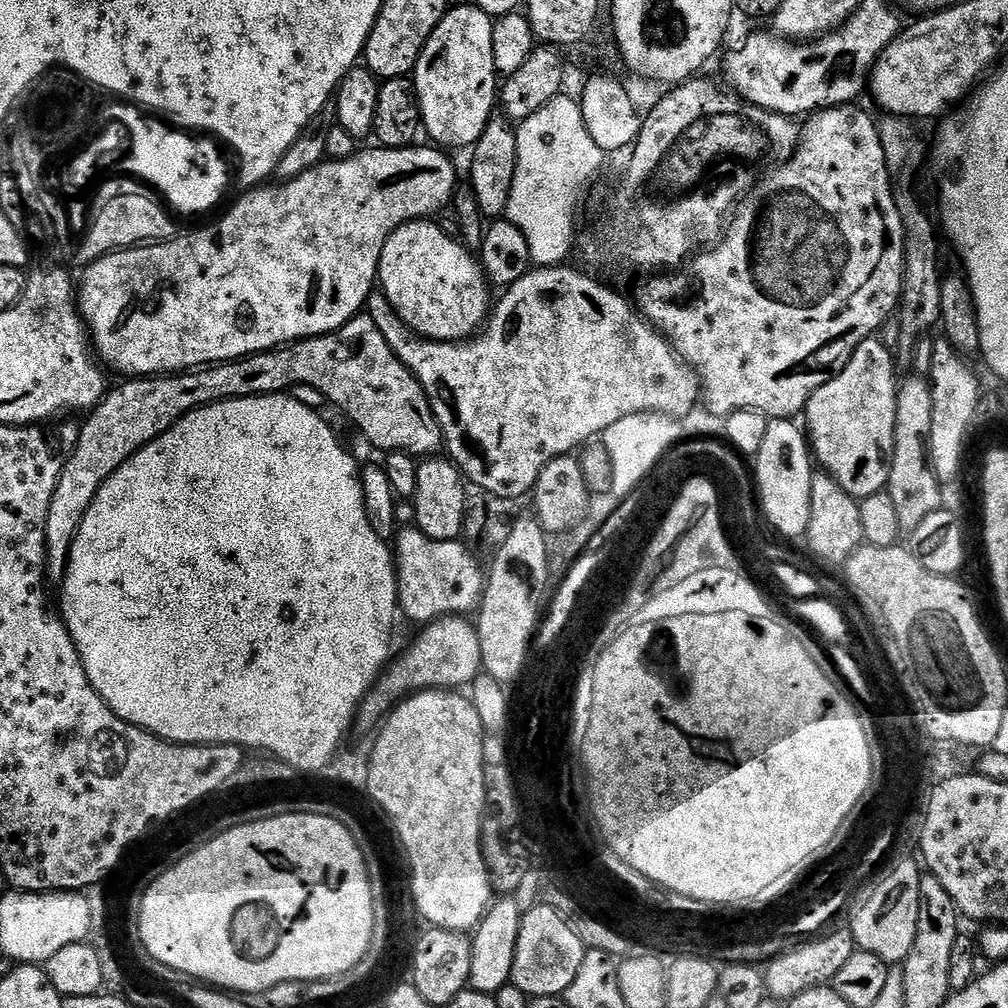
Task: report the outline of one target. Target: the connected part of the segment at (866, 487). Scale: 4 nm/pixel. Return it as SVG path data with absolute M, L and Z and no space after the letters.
M880 338L864 340L852 351L851 356L836 374L833 380L825 379L824 385L808 400L806 432L810 437L811 451L819 467L832 476L846 494L863 498L862 496L872 496L875 492L883 493L888 486L888 466L892 462L896 425L898 367L893 353Z

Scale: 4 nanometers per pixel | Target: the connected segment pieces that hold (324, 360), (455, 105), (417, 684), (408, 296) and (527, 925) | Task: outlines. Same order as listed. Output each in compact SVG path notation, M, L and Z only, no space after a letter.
M366 314L356 316L349 324L344 324L337 332L328 332L325 336L313 336L310 340L298 340L294 344L287 345L282 348L274 348L270 352L259 352L253 356L246 356L243 360L230 360L227 364L217 364L215 366L205 366L197 368L190 372L182 372L170 376L153 376L151 378L128 378L120 384L116 389L109 391L104 399L87 413L84 428L79 429L76 438L76 447L71 449L70 455L64 462L64 469L58 478L58 486L54 490L54 498L50 502L50 514L46 518L46 554L48 555L48 576L51 579L56 579L56 582L63 581L64 573L68 571L68 555L72 549L74 538L80 529L82 518L86 514L86 510L90 506L90 502L94 502L94 498L98 494L98 490L104 485L118 469L127 462L132 455L138 450L142 450L152 440L157 440L163 432L170 430L177 422L180 421L186 414L193 412L195 408L204 408L207 404L216 404L219 400L237 400L240 396L270 396L273 394L284 394L289 390L295 388L298 384L305 384L306 386L316 387L325 395L327 403L333 408L341 408L350 419L356 423L356 428L373 444L376 448L381 448L384 454L391 454L393 452L403 452L409 456L417 458L432 458L437 455L436 452L445 447L444 435L442 434L442 426L438 422L438 418L434 414L434 410L430 406L430 402L426 398L426 394L422 390L422 386L418 382L418 378L414 378L412 371L400 361L399 358L390 350L390 346L386 342L386 338L382 338L382 334L378 330L378 326L374 326L374 322Z
M475 6L456 8L445 12L442 22L426 42L416 63L414 83L423 131L433 145L441 149L471 149L482 138L489 120L493 119L492 107L498 104L498 73L494 66L494 42L492 41L493 17Z
M457 614L441 616L425 625L418 640L405 654L404 660L391 663L376 682L373 692L365 697L358 712L358 724L364 728L370 728L376 722L378 724L391 711L396 699L403 699L412 691L456 690L459 689L458 686L471 685L483 667L477 627L473 621L467 620L467 617Z
M431 219L412 220L390 234L382 250L379 287L386 294L390 306L418 335L427 340L466 340L483 329L490 315L488 290L490 283L481 261L455 235L447 236Z
M540 902L529 912L523 913L518 934L518 946L514 950L514 966L512 967L511 984L522 990L530 998L534 996L563 996L564 991L578 978L578 970L582 970L586 947L575 928L568 923L567 917L551 903Z

